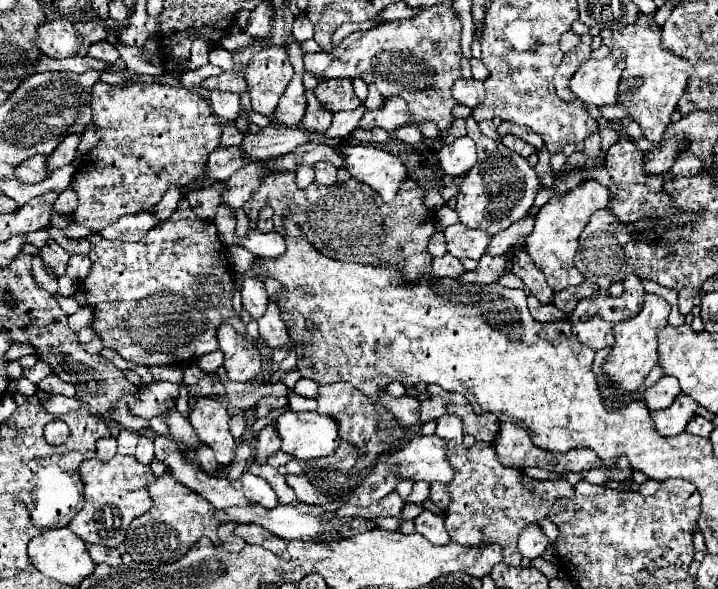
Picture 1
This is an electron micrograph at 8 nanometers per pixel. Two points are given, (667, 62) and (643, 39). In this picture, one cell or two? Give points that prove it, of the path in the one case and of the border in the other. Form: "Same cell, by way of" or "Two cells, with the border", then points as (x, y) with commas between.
Same cell, by way of (652, 50)

